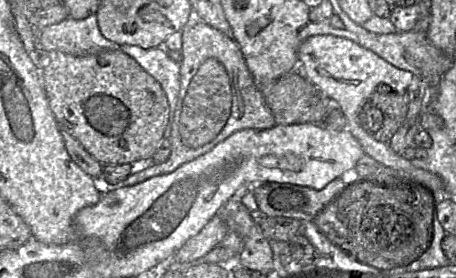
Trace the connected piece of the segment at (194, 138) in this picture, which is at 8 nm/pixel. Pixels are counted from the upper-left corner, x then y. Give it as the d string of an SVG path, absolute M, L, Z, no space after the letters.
M193 18L182 29L183 55L180 92L170 132L171 153L162 163L147 163L136 169L118 187L128 187L151 177L168 174L209 152L234 132L269 129L276 125L262 91L254 81L234 39L205 22Z

